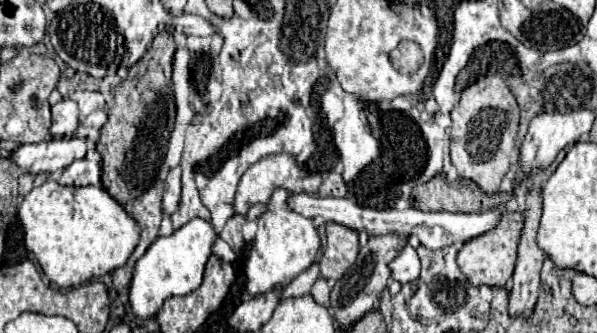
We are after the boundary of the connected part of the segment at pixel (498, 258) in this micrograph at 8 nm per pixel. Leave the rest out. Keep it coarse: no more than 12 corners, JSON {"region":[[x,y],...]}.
{"region":[[522,212],[464,242],[458,266],[474,286],[504,286],[514,272]]}

